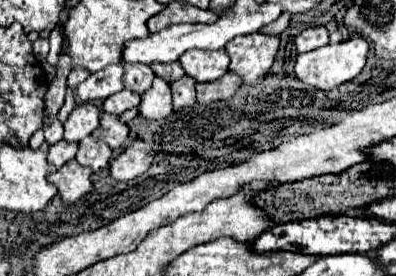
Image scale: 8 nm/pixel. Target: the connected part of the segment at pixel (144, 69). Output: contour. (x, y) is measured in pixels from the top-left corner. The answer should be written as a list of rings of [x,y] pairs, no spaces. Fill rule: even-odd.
[[[142,63],[124,65],[124,87],[138,95],[142,95],[144,91],[148,91],[148,87],[152,87],[154,77],[156,75],[148,65],[142,65]]]

